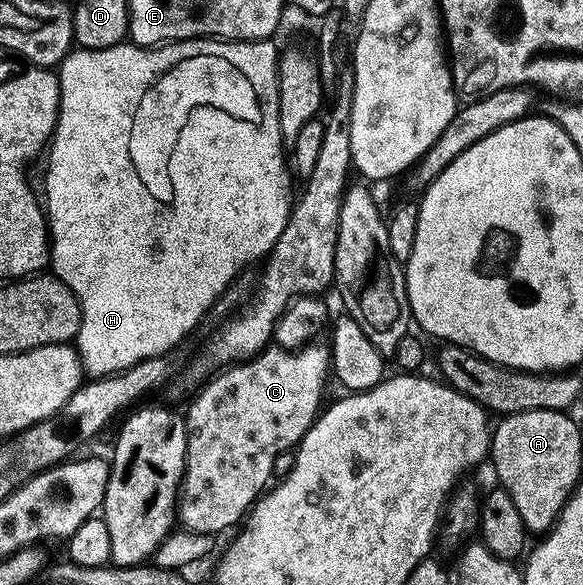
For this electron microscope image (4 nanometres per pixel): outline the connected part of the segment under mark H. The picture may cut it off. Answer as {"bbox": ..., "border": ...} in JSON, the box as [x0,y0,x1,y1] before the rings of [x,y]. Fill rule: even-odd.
{"bbox":[41,38,293,378],"border":[[[196,38],[193,40],[177,40],[170,44],[160,44],[154,48],[140,48],[139,45],[124,42],[112,48],[80,48],[76,47],[69,55],[57,65],[57,75],[59,78],[59,117],[55,122],[55,133],[49,141],[46,149],[47,169],[43,172],[43,192],[41,188],[41,200],[45,205],[45,219],[49,233],[49,268],[54,275],[58,276],[69,290],[79,299],[79,305],[83,311],[83,321],[79,327],[77,337],[77,351],[79,358],[83,362],[83,371],[88,377],[100,378],[103,376],[113,376],[124,372],[127,368],[132,368],[142,360],[160,356],[166,352],[178,349],[179,343],[194,330],[199,324],[199,319],[206,312],[210,313],[214,309],[216,300],[227,291],[228,287],[235,283],[237,277],[244,271],[246,264],[251,264],[254,260],[262,261],[270,253],[271,248],[277,242],[281,230],[287,225],[287,217],[293,207],[292,201],[287,201],[287,195],[291,192],[291,180],[289,175],[289,160],[283,156],[285,141],[279,129],[279,110],[277,100],[267,91],[274,89],[277,84],[277,55],[275,48],[271,45],[270,39],[266,40],[220,40],[218,38]]]}

